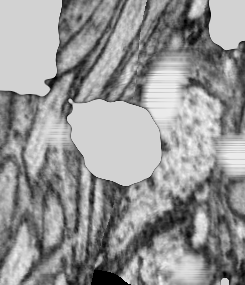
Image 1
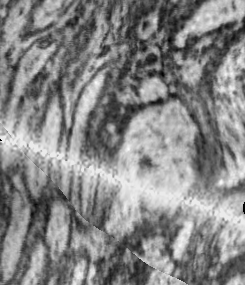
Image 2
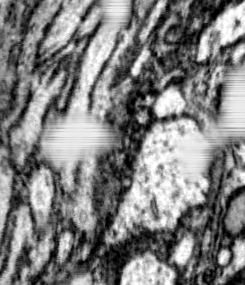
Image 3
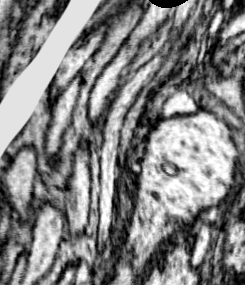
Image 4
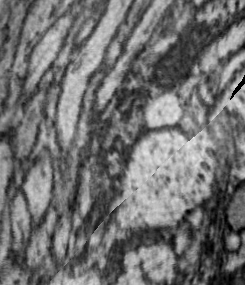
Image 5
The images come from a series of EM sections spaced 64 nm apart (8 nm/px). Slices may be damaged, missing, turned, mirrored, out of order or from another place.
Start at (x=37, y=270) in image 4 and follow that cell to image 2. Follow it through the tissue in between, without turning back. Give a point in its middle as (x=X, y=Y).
(x=57, y=230)

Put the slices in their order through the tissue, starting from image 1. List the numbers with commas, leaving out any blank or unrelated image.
1, 4, 2, 3, 5

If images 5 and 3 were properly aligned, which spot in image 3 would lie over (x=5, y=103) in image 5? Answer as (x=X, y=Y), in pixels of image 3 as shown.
(x=10, y=94)

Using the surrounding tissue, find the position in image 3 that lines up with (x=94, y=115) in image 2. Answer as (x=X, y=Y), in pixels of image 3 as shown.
(x=116, y=130)

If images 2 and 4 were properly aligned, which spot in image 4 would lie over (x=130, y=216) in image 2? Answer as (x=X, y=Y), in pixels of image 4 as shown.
(x=149, y=227)

